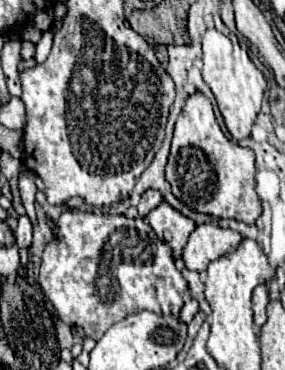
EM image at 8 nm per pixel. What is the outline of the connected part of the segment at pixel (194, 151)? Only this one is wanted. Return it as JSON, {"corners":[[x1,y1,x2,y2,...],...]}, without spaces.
{"corners":[[201,92,187,98,175,122,165,176,173,194,197,212,215,218,235,218,245,224,253,224,261,214,261,200,255,192,255,154,251,148,225,138,215,120,211,100]]}

